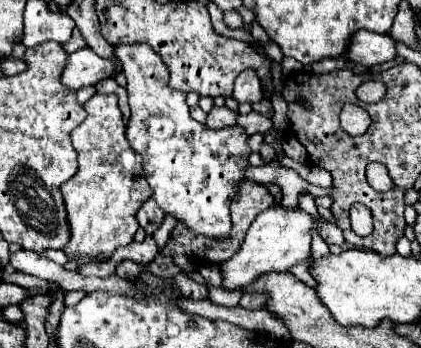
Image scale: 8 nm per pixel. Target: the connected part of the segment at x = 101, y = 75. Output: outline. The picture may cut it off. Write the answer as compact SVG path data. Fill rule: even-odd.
M88 47L74 51L66 59L66 67L62 71L62 85L78 91L86 85L96 85L98 81L112 77L122 69L120 61L106 61L104 57L98 57Z

